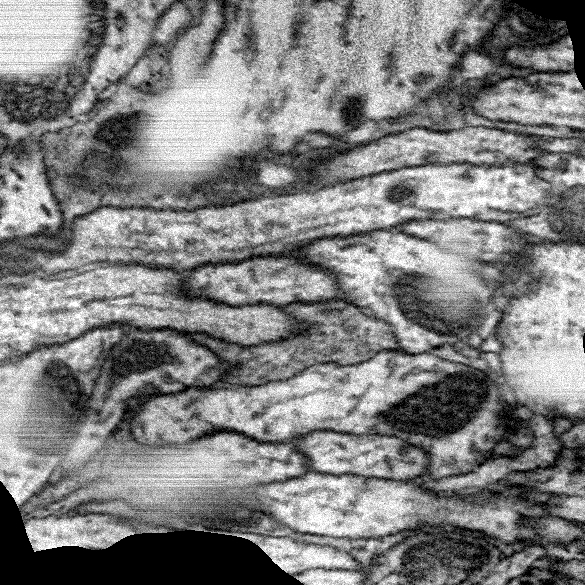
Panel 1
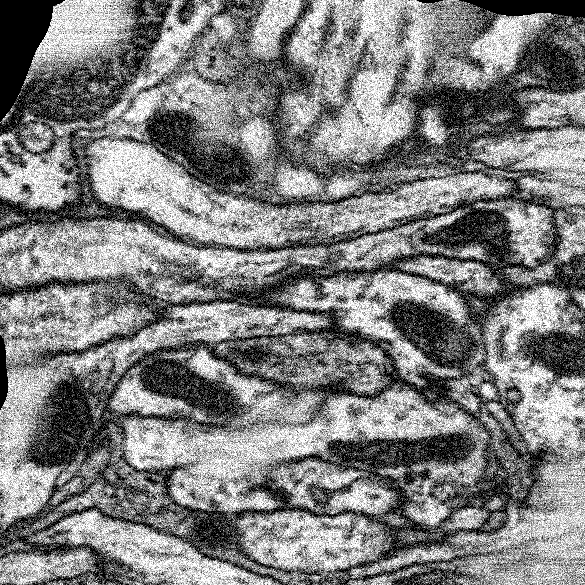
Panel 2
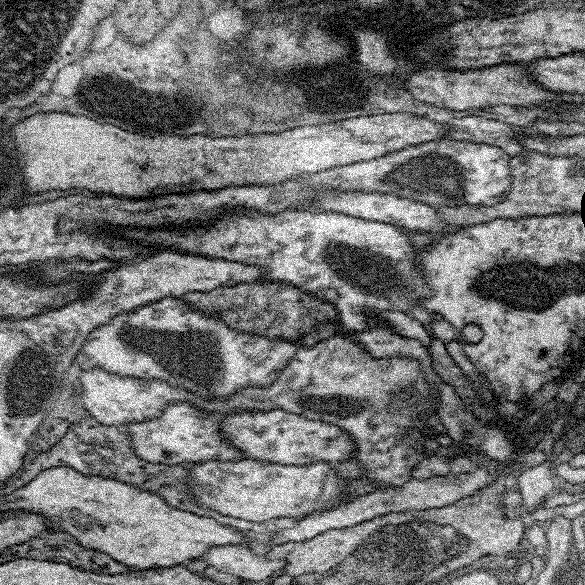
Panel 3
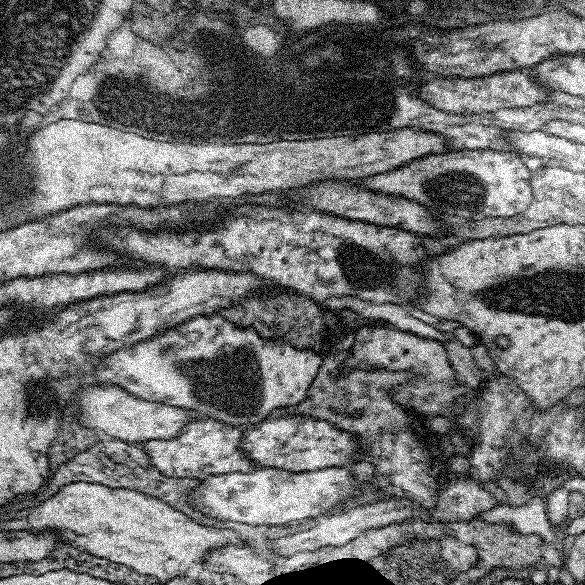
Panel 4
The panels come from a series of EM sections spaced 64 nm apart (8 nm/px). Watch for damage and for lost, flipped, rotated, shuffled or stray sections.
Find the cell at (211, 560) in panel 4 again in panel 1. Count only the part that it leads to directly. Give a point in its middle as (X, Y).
(328, 582)

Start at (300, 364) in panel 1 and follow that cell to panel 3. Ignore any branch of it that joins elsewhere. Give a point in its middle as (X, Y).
(278, 310)

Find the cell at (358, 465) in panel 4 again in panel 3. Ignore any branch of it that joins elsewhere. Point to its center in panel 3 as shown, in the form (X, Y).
(349, 470)

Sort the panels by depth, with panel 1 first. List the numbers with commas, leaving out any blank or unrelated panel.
1, 2, 3, 4

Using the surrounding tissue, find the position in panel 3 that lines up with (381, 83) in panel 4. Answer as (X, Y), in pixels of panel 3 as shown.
(355, 70)

